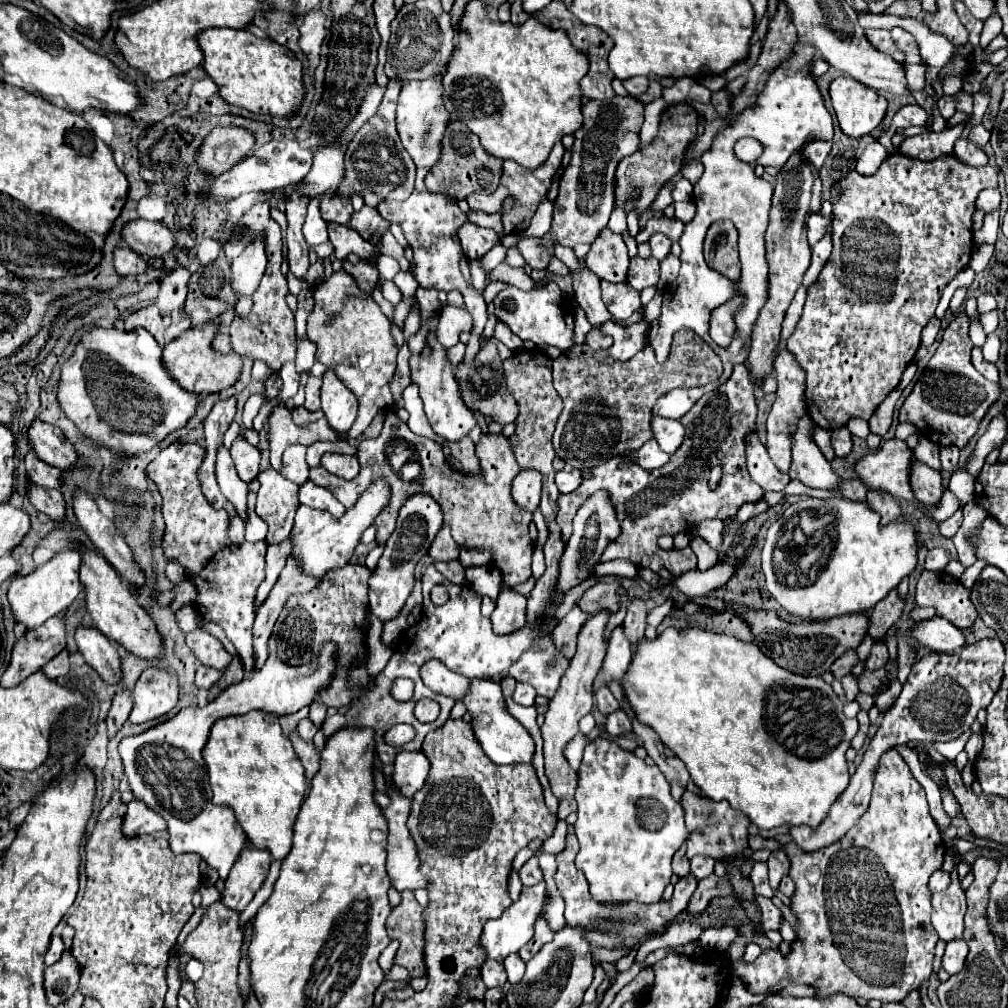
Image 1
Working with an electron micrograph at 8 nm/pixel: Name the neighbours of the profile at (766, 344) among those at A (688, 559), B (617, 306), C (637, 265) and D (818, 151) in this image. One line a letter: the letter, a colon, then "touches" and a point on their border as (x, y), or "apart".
A: touches (750, 374)
B: apart
C: apart
D: touches (808, 160)

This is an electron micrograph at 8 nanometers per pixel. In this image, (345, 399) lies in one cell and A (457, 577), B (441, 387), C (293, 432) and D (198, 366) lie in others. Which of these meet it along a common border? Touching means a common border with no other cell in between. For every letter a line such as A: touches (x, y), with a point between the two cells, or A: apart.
A: apart
B: apart
C: touches (331, 428)
D: apart

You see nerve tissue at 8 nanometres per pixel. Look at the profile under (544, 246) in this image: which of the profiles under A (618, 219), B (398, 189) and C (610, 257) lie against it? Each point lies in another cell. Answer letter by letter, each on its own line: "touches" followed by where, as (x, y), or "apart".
A: touches (609, 217)
B: apart
C: touches (598, 235)

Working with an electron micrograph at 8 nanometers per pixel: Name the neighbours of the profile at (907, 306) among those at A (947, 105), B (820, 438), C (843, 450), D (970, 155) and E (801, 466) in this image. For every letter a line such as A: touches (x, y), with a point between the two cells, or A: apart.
A: apart
B: touches (822, 428)
C: touches (838, 428)
D: touches (968, 163)
E: touches (810, 418)

